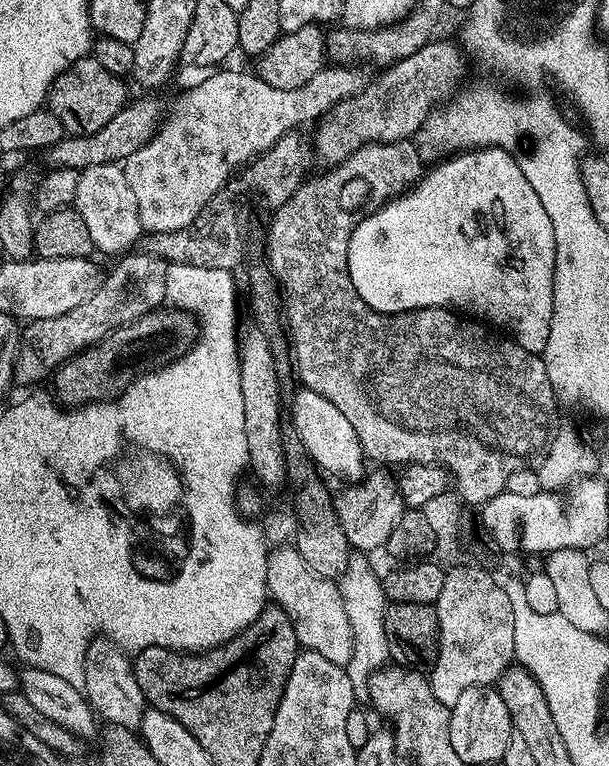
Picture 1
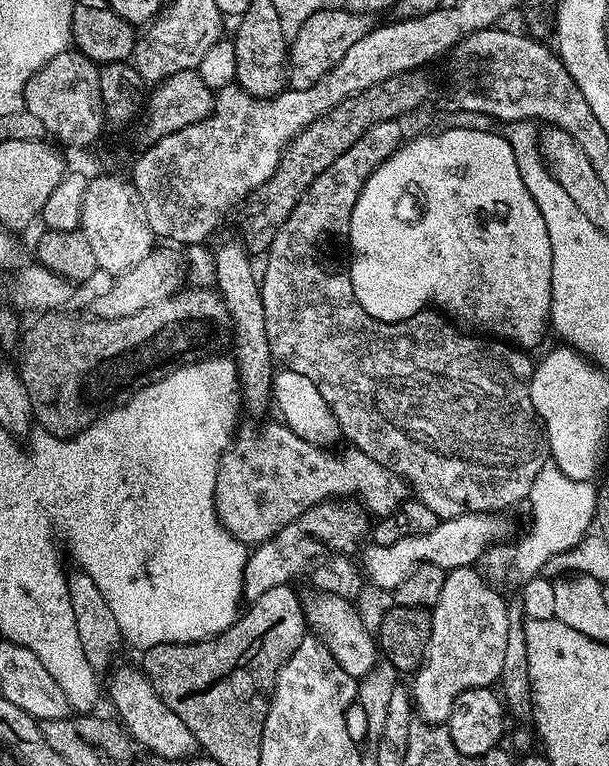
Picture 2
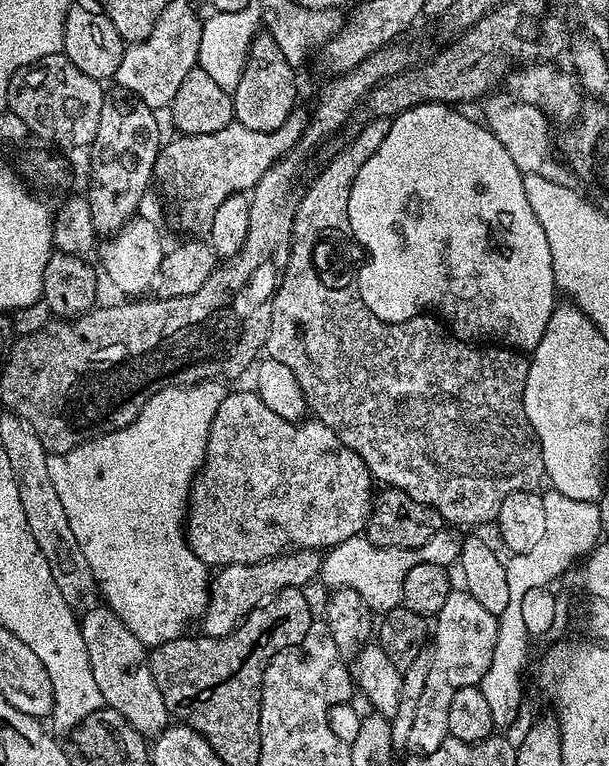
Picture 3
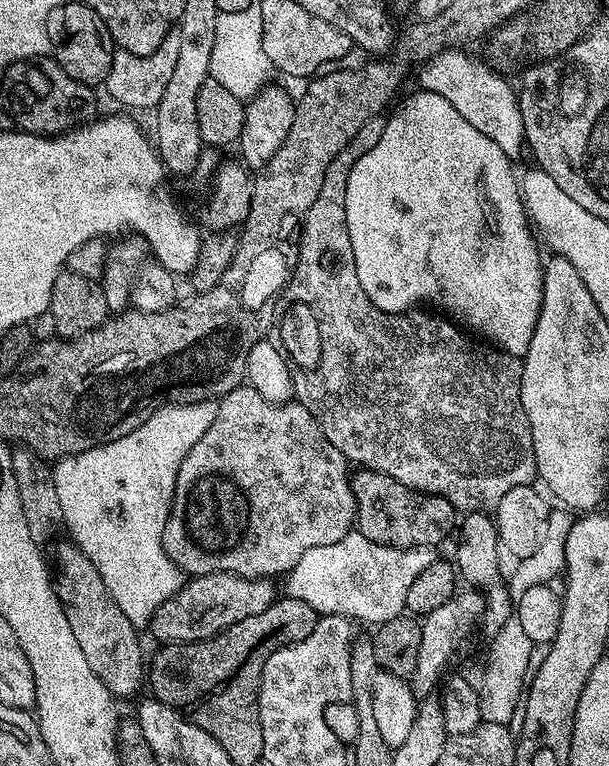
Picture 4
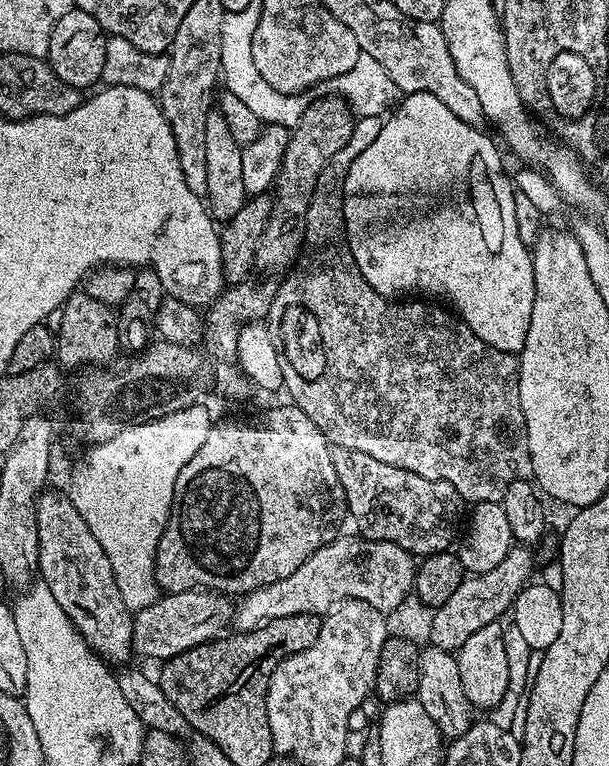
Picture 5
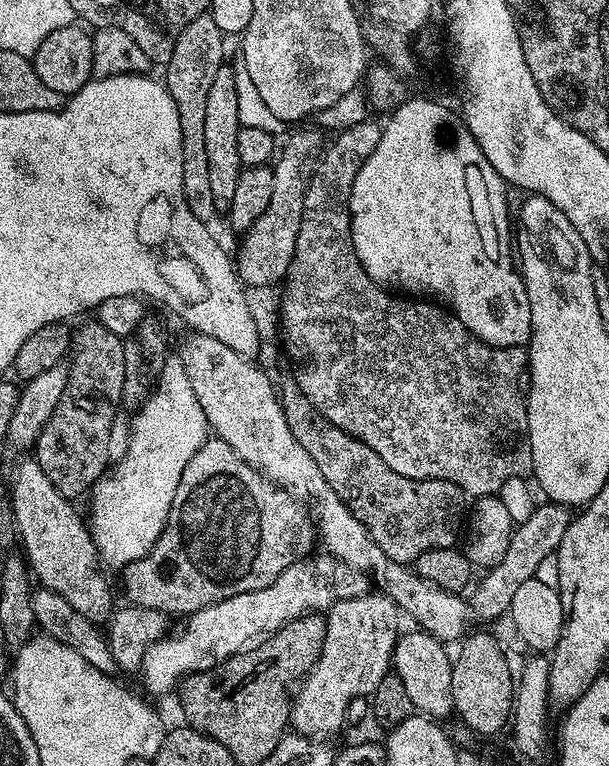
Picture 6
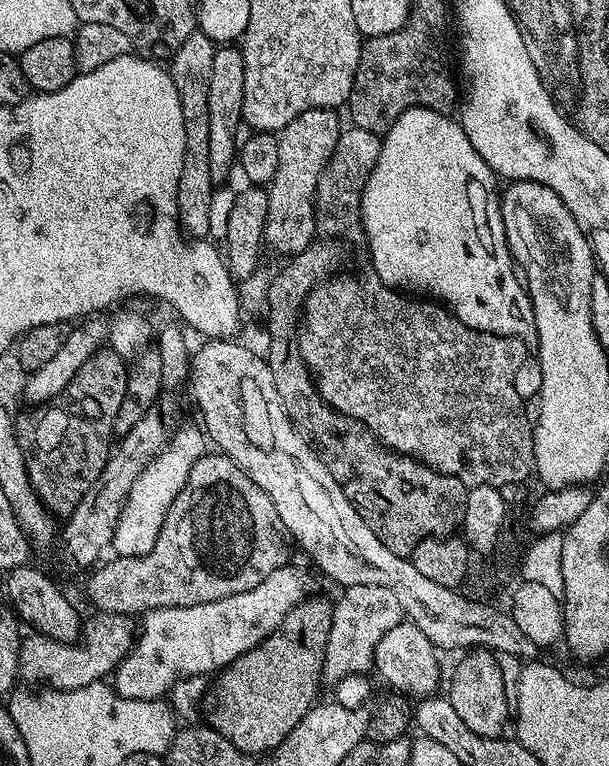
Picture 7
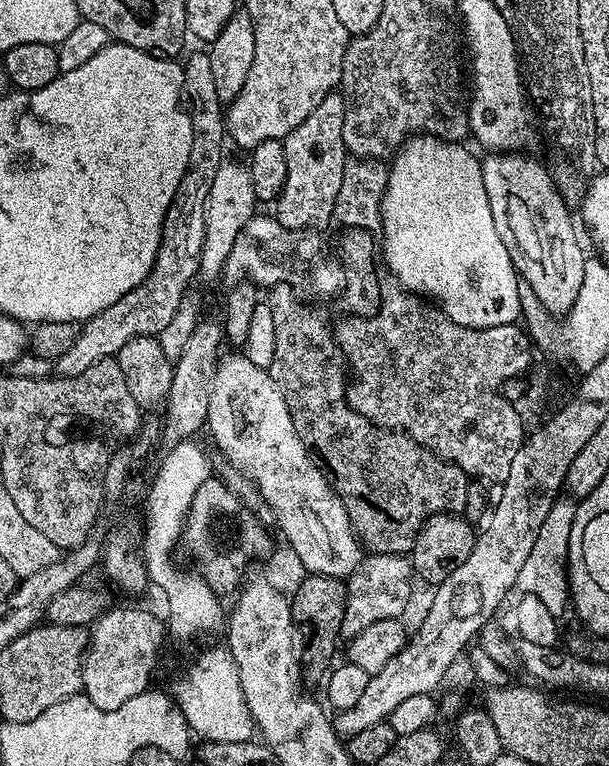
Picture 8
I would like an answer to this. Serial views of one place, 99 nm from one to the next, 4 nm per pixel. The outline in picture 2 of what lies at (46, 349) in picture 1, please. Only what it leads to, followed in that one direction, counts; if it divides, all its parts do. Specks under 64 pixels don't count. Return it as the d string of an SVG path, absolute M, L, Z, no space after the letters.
M162 244L153 247L150 255L142 258L130 270L119 273L107 292L98 295L92 302L91 312L99 320L128 318L141 313L149 306L176 295L187 281L187 257L177 247Z

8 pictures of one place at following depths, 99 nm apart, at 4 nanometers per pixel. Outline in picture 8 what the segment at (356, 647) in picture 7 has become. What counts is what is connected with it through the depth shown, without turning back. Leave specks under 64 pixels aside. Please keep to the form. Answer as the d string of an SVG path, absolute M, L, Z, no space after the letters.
M390 552L365 555L346 580L348 597L346 614L342 618L341 637L351 638L362 634L362 630L366 630L366 626L374 626L374 622L403 617L404 607L412 596L412 580L414 569L403 555Z

